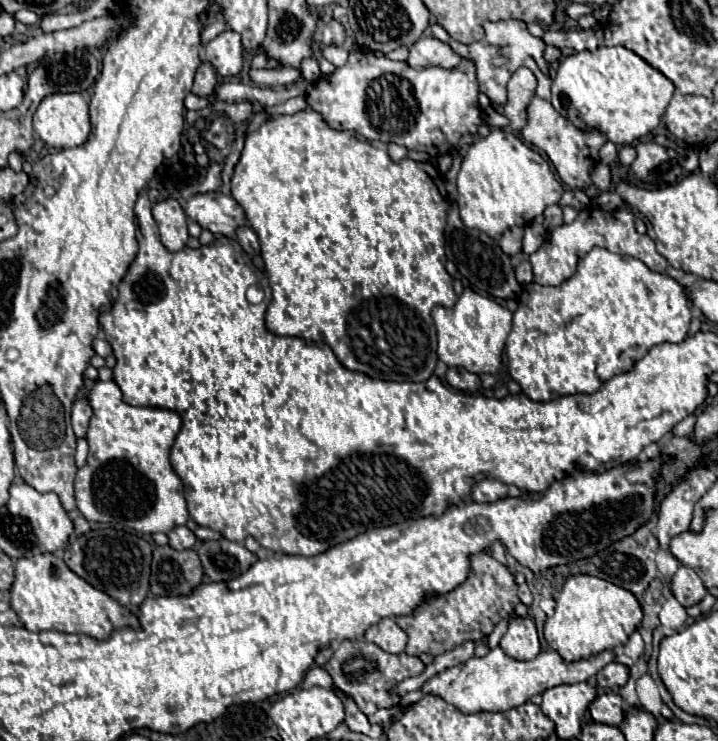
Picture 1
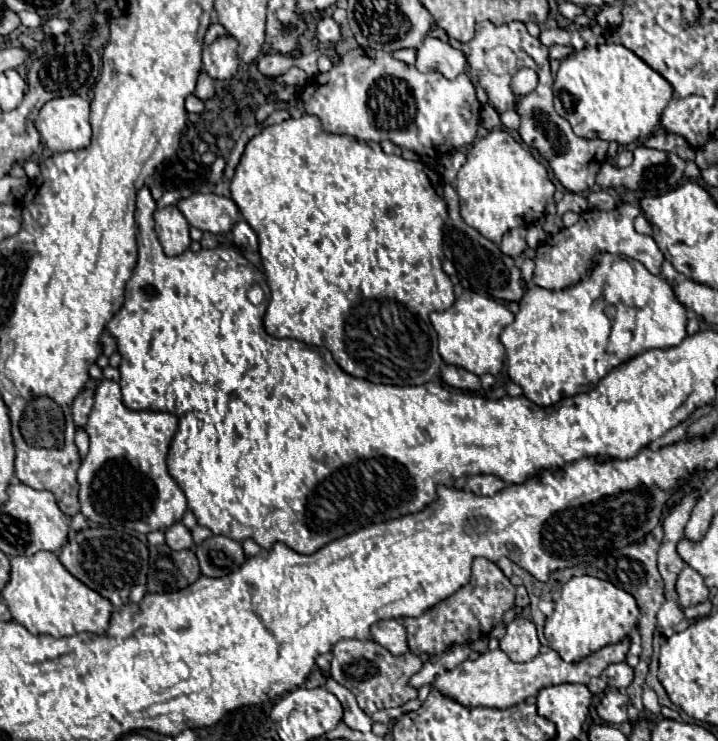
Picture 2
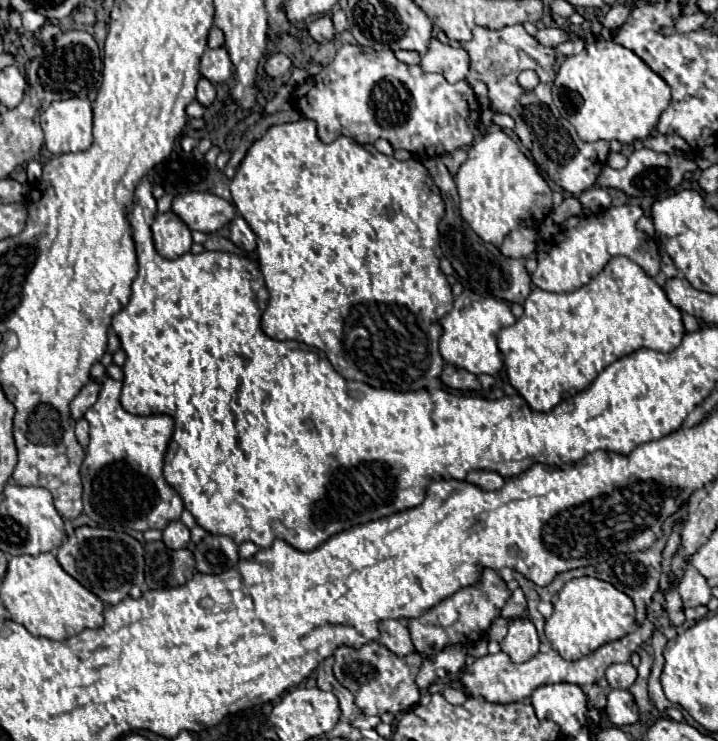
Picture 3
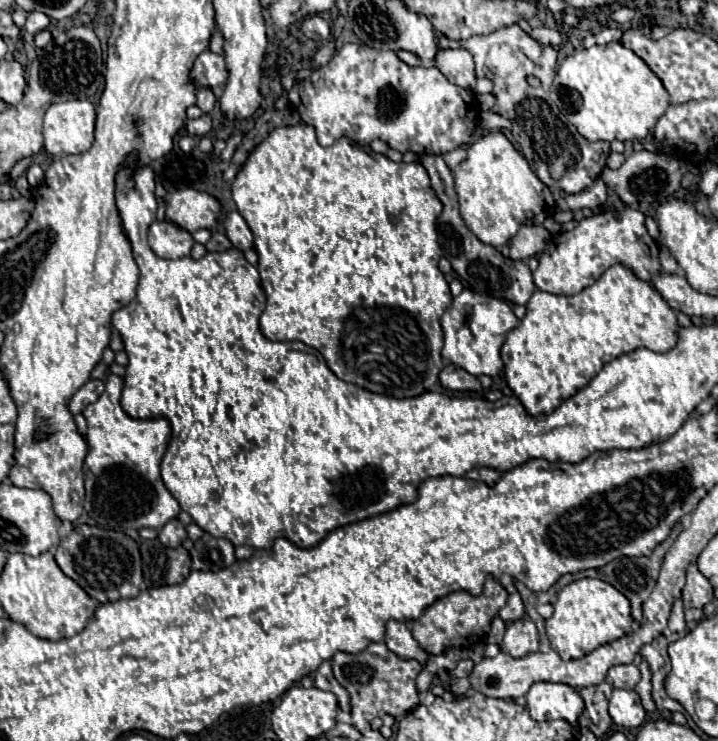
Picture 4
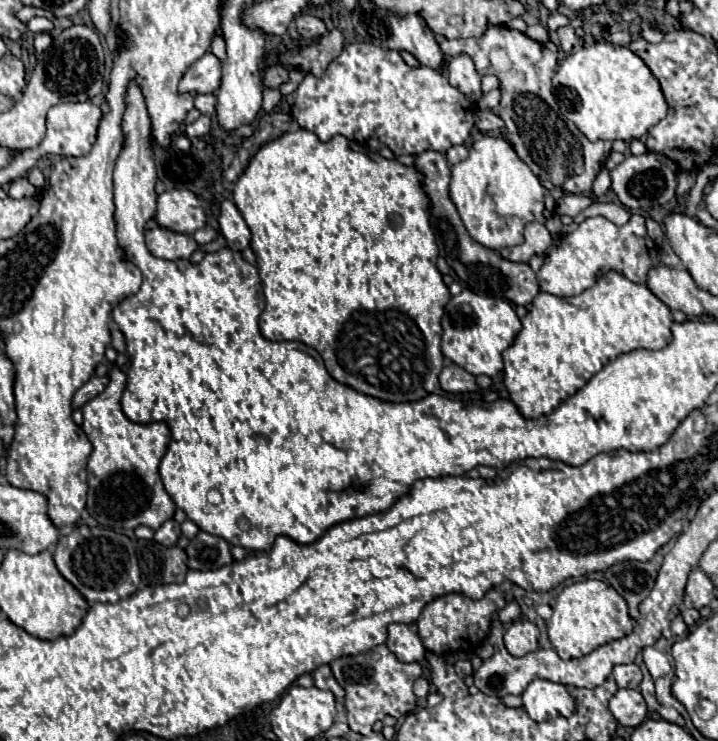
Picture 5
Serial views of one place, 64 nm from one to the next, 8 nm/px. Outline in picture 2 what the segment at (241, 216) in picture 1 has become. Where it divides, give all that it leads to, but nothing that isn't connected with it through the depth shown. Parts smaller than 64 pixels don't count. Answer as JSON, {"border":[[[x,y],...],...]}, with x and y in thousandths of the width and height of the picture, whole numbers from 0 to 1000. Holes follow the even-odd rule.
{"border":[[[298,259],[267,262],[265,267],[251,270],[248,281],[267,305],[295,316],[320,313],[323,305],[337,297],[331,278],[326,283],[326,270],[304,265]]]}

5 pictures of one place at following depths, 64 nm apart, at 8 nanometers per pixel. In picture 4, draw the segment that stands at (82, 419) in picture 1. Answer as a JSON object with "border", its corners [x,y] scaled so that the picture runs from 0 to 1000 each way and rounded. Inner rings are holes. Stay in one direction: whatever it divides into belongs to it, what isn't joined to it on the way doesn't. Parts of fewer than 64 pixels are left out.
{"border":[[[123,513],[123,516],[100,534],[100,540],[97,540],[97,556],[100,556],[103,561],[106,561],[106,559],[114,559],[114,553],[117,553],[123,545],[128,545],[128,543],[134,543],[134,540],[139,537],[142,526],[145,526],[145,516],[142,516],[142,513]]]}

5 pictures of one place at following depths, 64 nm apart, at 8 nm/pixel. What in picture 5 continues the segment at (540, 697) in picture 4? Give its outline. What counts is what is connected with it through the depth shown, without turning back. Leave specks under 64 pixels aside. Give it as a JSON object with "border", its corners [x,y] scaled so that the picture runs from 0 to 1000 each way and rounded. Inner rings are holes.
{"border":[[[744,918],[727,937],[730,955],[735,966],[747,974],[758,974],[777,966],[799,964],[802,947],[788,931],[786,923],[774,923],[766,918]]]}

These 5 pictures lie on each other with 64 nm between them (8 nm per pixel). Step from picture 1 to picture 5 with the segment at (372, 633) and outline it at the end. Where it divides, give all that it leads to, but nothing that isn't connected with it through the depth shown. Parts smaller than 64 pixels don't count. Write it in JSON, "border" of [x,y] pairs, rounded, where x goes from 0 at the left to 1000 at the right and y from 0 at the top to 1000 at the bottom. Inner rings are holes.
{"border":[[[543,842],[538,872],[552,883],[557,893],[593,893],[593,874],[582,856],[565,842]]]}

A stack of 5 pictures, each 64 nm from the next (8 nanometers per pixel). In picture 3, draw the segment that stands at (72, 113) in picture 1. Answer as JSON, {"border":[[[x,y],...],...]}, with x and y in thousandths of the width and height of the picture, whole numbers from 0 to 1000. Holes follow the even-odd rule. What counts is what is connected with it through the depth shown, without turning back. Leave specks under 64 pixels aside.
{"border":[[[114,132],[72,138],[58,151],[56,170],[72,208],[114,205],[128,194],[128,143]]]}

